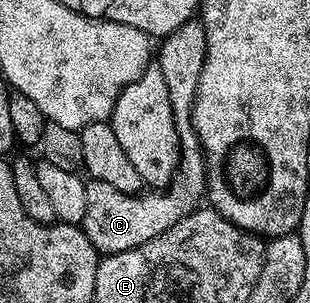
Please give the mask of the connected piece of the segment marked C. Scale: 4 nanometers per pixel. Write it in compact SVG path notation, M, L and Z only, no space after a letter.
M193 17L185 21L181 27L174 29L174 33L163 36L158 54L155 56L155 66L162 69L162 77L166 77L166 89L170 89L170 105L174 109L174 121L180 138L180 168L176 170L176 176L172 178L167 187L160 189L148 189L143 194L130 194L119 192L106 181L92 179L85 182L86 189L86 217L82 224L86 237L95 245L101 256L117 255L126 249L134 249L170 229L178 221L185 219L190 212L197 210L205 202L208 190L208 167L204 164L204 150L200 148L200 142L196 136L196 130L192 124L192 110L198 93L198 77L202 77L202 65L206 61L206 33L204 24L199 18Z

